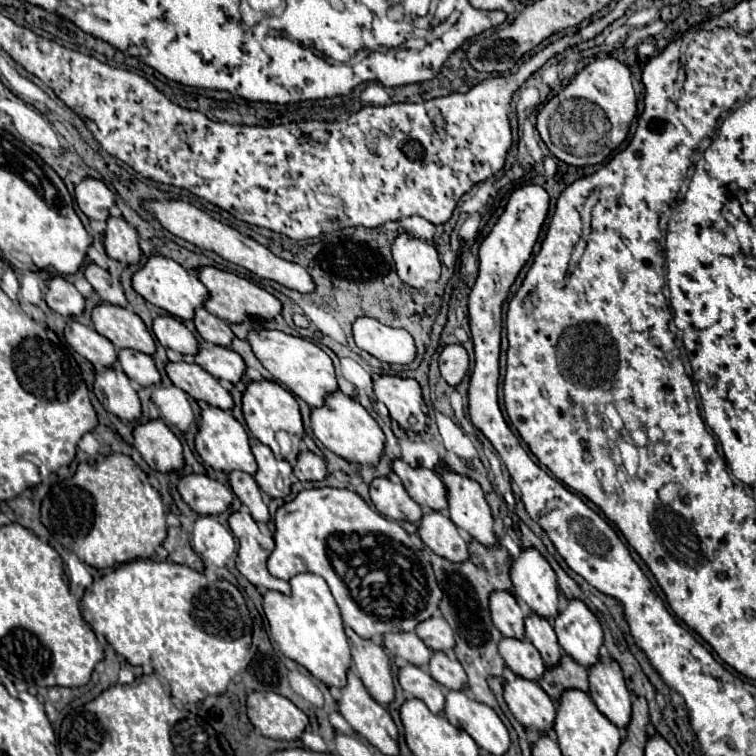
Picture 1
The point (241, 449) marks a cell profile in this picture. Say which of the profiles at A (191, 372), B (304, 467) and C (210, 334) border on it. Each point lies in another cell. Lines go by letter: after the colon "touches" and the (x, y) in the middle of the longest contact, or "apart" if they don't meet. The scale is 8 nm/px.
A: touches (216, 406)
B: apart
C: apart

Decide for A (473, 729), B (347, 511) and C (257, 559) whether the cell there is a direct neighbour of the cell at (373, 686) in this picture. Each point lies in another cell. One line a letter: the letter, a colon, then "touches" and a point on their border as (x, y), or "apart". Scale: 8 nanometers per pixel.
A: apart
B: touches (361, 636)
C: apart

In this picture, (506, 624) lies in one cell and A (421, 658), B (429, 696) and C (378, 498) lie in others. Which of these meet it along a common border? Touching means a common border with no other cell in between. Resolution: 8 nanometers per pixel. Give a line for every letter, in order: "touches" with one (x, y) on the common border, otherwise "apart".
A: apart
B: apart
C: apart

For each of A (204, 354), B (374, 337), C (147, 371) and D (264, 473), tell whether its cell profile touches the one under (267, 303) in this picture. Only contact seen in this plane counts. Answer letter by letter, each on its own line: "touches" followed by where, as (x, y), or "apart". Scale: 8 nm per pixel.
A: apart
B: apart
C: apart
D: apart

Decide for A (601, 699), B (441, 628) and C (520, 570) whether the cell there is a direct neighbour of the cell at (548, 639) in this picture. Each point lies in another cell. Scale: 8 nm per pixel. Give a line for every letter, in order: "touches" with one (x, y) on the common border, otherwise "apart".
A: apart
B: apart
C: touches (542, 617)

